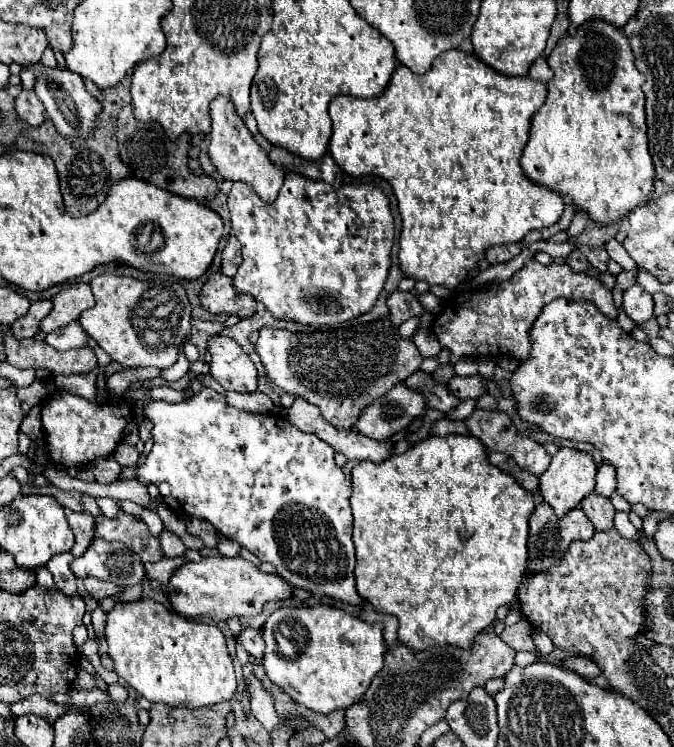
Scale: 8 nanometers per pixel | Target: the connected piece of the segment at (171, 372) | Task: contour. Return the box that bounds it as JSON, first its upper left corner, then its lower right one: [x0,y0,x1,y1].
[161,345,189,381]

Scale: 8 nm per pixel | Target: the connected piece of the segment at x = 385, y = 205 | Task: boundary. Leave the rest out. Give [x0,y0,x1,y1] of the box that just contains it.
[229,171,395,325]

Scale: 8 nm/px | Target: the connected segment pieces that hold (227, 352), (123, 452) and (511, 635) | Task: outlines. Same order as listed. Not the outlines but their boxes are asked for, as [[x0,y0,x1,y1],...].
[[207,335,257,391],[113,443,139,467],[501,621,535,653]]

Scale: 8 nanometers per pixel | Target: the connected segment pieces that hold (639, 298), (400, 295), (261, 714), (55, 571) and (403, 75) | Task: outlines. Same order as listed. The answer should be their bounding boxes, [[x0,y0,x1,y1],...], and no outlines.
[[623,285,653,323],[387,289,425,327],[245,675,281,731],[47,553,83,599],[329,49,565,289]]

